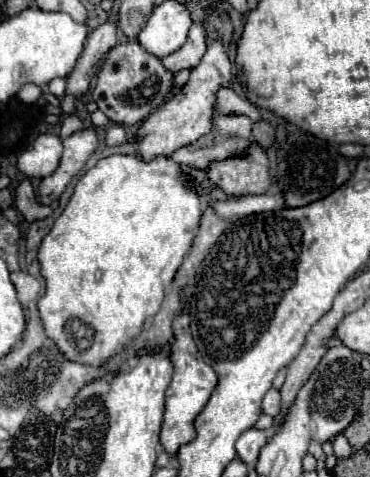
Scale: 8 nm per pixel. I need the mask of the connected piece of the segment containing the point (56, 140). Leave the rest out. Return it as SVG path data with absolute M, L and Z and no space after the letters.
M45 133L45 135L39 135L33 141L33 145L21 153L17 167L29 179L47 177L57 169L61 153L63 153L61 137Z

